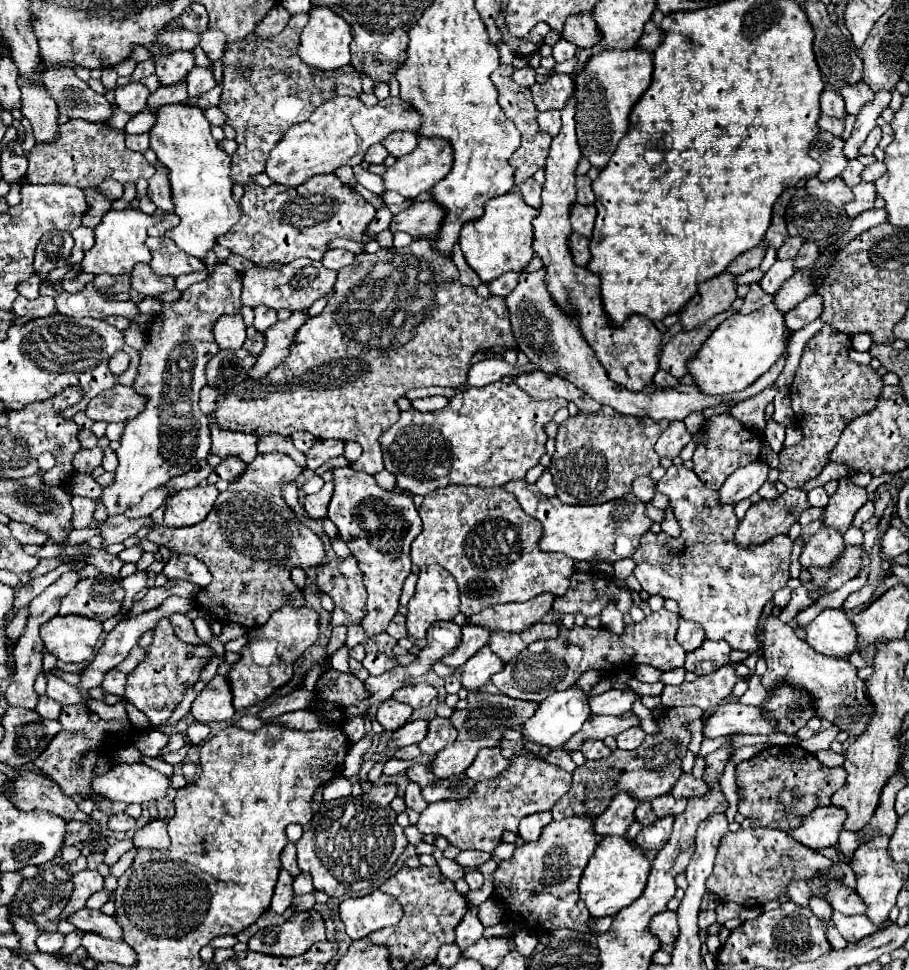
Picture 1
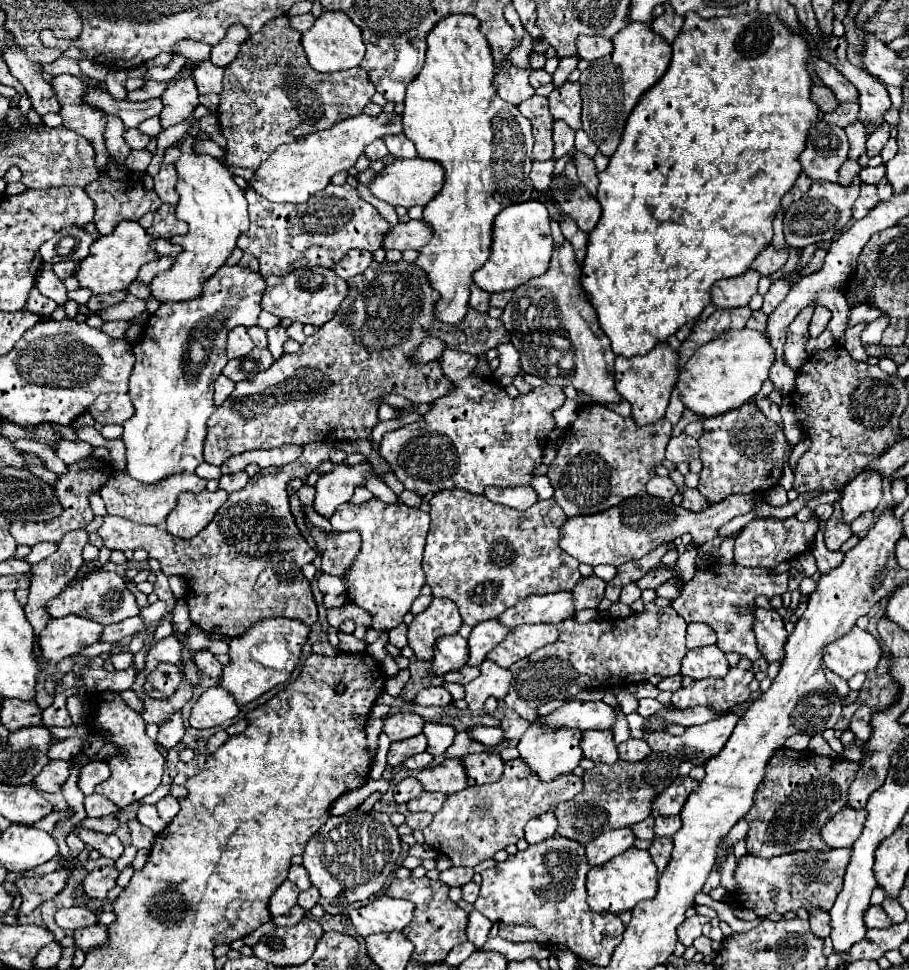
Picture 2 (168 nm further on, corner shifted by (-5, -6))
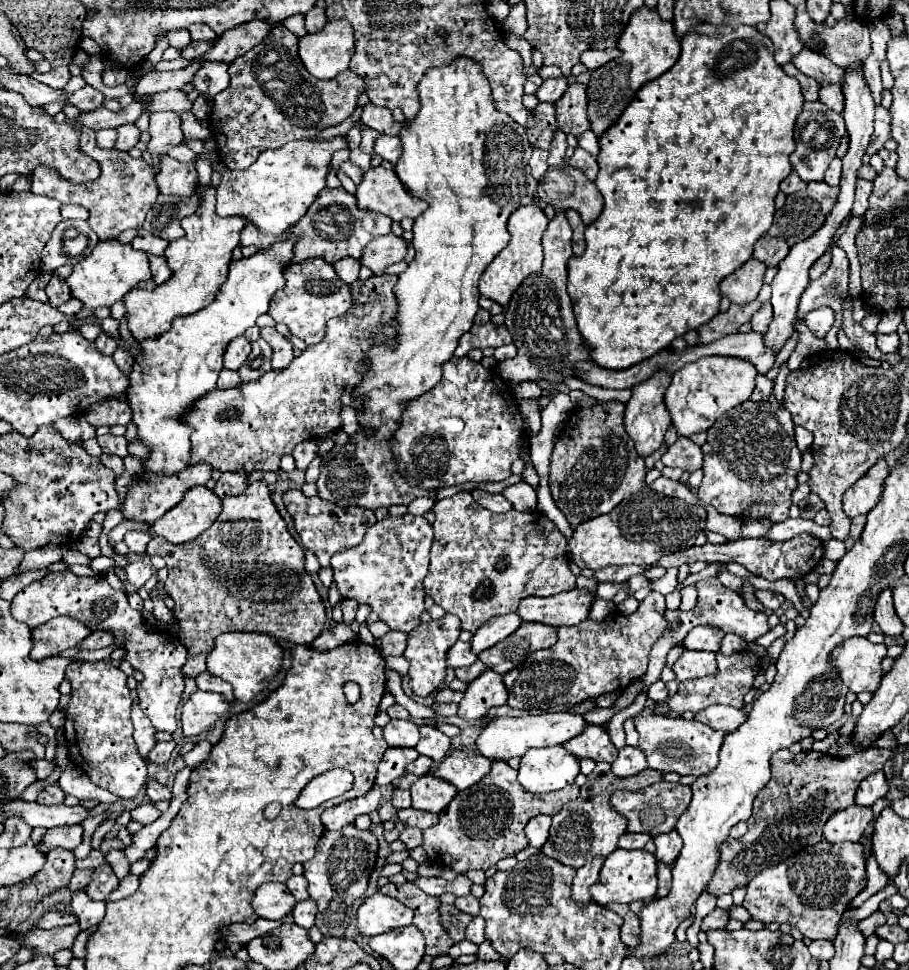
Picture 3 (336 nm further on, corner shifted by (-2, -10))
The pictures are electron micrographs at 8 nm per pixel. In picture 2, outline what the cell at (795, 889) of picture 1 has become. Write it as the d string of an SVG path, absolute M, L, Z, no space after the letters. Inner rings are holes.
M815 907L815 909L809 911L809 923L811 923L811 931L821 939L825 939L829 935L829 931L831 931L829 913L825 909L821 909L821 907Z

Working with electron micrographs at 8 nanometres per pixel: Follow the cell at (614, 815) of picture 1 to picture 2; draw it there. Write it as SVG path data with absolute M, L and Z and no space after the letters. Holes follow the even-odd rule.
M621 827L621 829L613 829L613 831L605 831L601 833L597 839L593 839L587 845L587 859L589 865L601 865L605 861L609 861L611 857L623 853L625 849L629 849L635 843L635 835L631 831L631 827Z

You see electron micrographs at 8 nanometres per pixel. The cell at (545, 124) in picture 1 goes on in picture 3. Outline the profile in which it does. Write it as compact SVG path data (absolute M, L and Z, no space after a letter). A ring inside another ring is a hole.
M556 131L554 135L554 143L550 147L550 155L548 155L548 165L556 167L564 161L564 153L566 153L566 135L562 131Z

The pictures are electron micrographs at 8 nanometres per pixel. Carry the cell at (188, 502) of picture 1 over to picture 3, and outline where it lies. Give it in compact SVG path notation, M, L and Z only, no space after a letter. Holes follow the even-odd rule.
M192 487L182 503L164 513L154 525L152 533L170 543L186 543L204 533L218 517L222 501L206 487Z

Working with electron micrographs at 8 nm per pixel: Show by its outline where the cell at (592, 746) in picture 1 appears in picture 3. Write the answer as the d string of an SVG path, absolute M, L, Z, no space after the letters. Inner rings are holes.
M588 725L580 735L562 743L562 747L580 759L590 757L594 761L612 763L618 757L618 749L612 745L608 733L598 725Z

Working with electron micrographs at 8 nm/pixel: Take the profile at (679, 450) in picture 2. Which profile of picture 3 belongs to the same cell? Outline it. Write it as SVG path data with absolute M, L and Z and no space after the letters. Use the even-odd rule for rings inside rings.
M680 437L668 451L662 455L666 467L680 467L682 471L696 471L702 467L702 449L686 437Z

